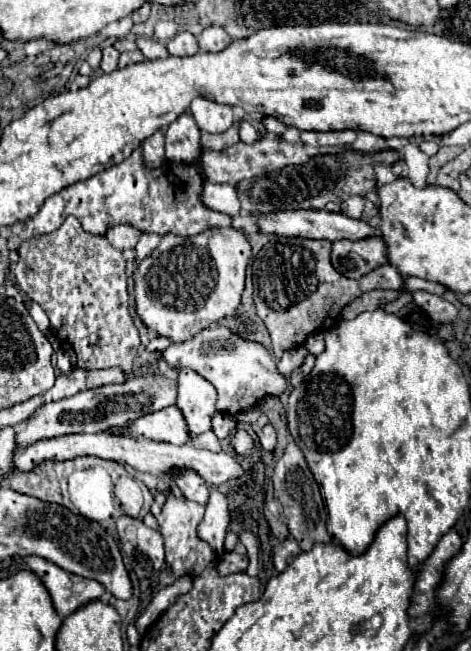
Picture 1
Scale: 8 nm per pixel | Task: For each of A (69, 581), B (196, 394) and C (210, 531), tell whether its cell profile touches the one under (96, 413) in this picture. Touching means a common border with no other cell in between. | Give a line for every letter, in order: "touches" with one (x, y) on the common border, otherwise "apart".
A: apart
B: touches (176, 391)
C: apart

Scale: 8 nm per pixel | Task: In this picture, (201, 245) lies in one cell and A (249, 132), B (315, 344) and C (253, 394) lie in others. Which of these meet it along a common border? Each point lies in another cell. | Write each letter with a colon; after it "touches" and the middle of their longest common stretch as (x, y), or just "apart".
A: apart
B: apart
C: touches (195, 334)

